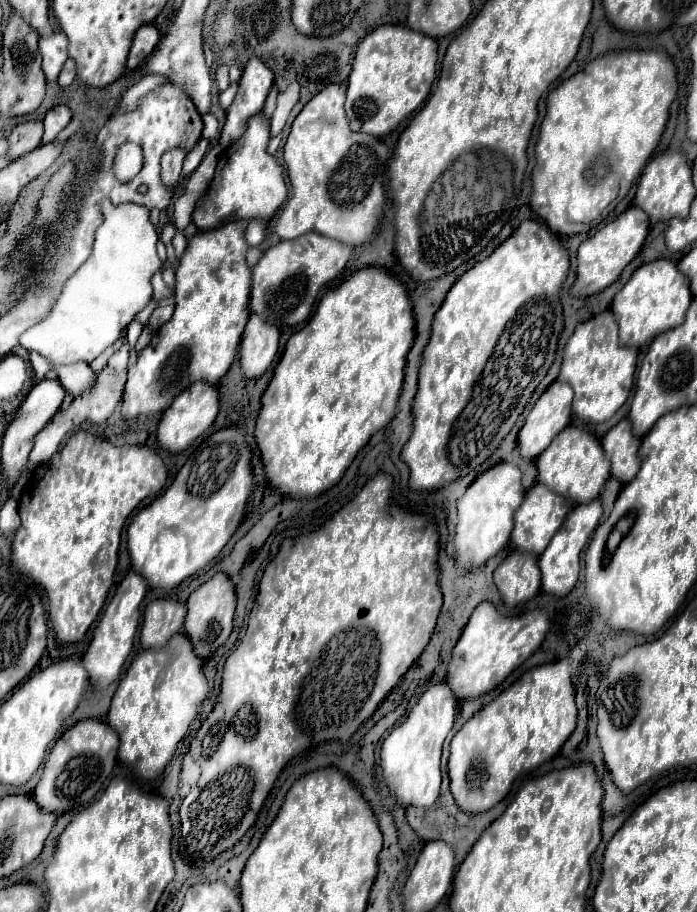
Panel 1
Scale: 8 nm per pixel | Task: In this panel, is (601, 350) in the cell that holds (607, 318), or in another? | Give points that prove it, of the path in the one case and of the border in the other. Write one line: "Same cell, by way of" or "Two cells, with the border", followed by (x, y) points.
Same cell, by way of (608, 339)

